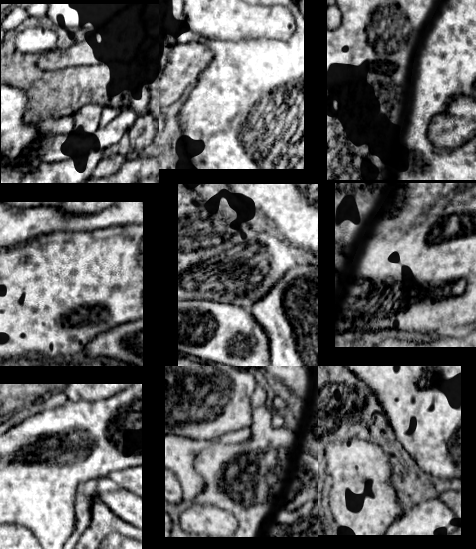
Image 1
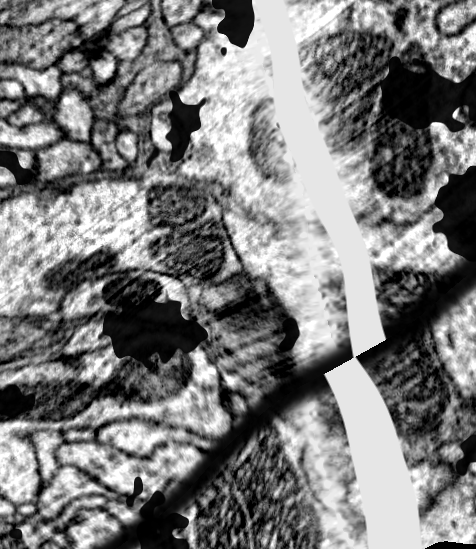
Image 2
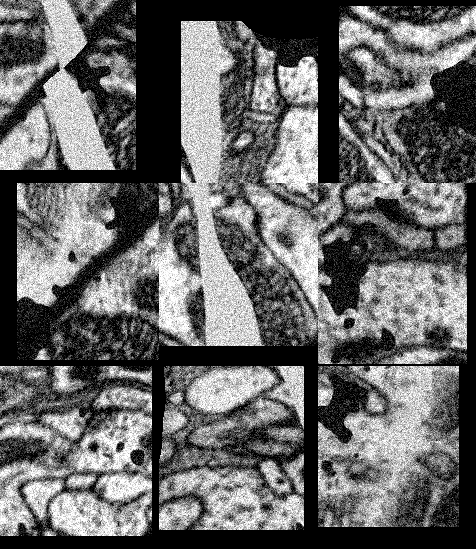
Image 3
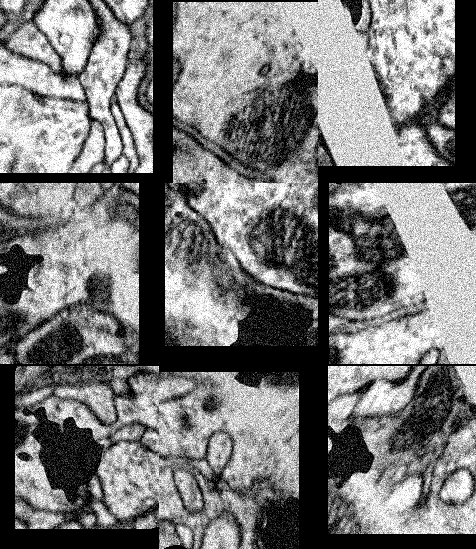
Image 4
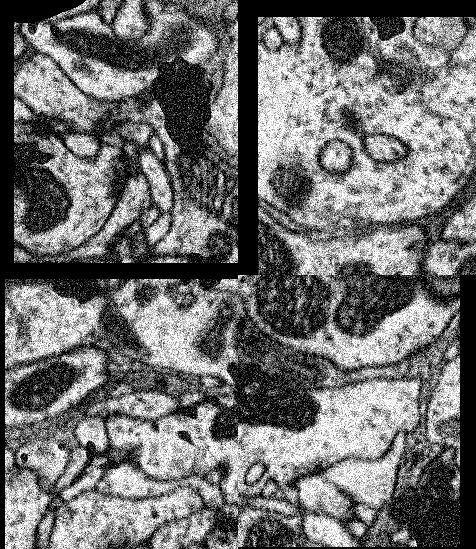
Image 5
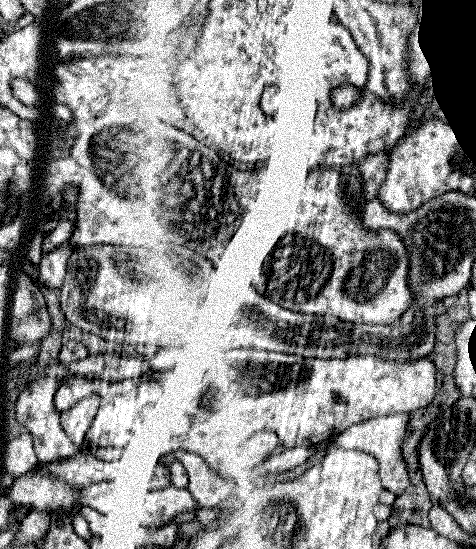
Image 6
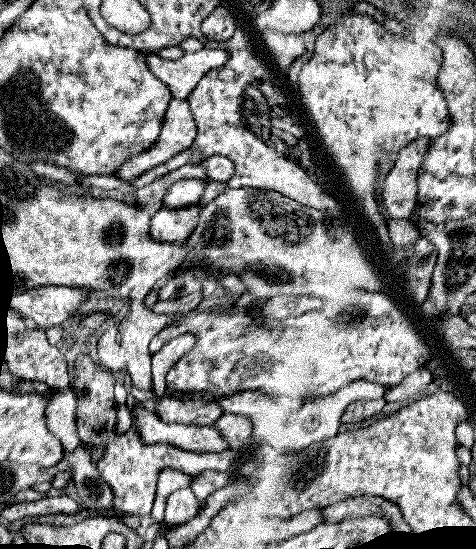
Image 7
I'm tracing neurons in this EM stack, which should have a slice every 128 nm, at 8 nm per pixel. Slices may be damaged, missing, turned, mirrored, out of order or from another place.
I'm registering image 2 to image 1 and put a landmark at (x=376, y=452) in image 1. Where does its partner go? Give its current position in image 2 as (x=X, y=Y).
(x=396, y=389)

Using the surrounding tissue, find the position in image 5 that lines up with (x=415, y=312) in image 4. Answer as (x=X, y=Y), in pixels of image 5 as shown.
(x=377, y=380)

